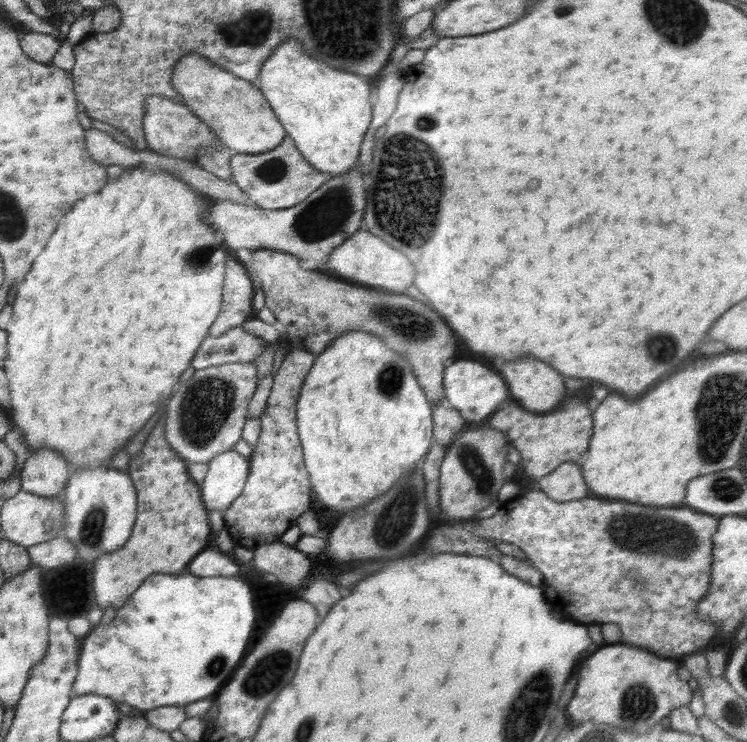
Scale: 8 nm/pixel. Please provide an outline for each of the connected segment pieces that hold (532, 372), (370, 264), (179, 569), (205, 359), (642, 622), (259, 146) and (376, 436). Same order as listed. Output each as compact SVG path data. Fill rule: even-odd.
M536 358L504 362L496 370L507 384L509 399L526 410L545 413L557 407L566 397L562 374Z
M362 227L329 254L326 266L344 276L348 282L359 282L368 288L386 288L398 294L413 292L413 280L417 273L414 264L402 254L402 251L390 248L384 240L372 236Z
M164 418L154 426L154 430L148 434L146 444L134 460L128 464L128 474L132 479L137 493L137 515L136 520L125 545L113 553L105 554L94 562L95 602L103 610L114 607L116 610L125 605L129 596L141 586L142 581L151 574L178 574L186 571L196 554L207 548L206 540L210 538L208 510L201 498L199 487L187 469L187 462L166 442L164 438Z
M241 326L230 329L222 336L208 335L200 343L191 367L203 370L228 363L252 363L270 345L261 337L246 333Z
M534 488L519 499L512 498L502 503L494 516L473 518L434 529L426 548L434 555L456 553L483 556L499 564L499 556L504 554L487 547L482 538L488 542L492 538L514 544L542 573L543 593L553 612L586 626L595 623L618 625L622 642L672 659L701 652L717 634L717 626L712 621L698 618L696 604L707 595L711 585L713 536L718 525L718 518L690 508L638 506L591 494L578 500L556 502L542 490Z
M186 53L173 68L172 85L181 96L181 102L189 106L197 117L209 126L219 138L235 153L260 154L274 150L287 135L285 128L274 114L262 91L252 82L244 80L226 69L207 61L200 53Z
M350 331L339 334L320 354L317 355L316 362L306 374L304 386L300 390L296 403L296 425L298 425L298 436L302 445L305 469L308 471L311 488L316 496L327 508L342 513L357 509L366 504L368 500L373 500L390 492L391 488L397 484L396 480L401 480L406 475L411 475L418 470L421 460L430 450L433 440L434 423L432 423L432 404L428 402L424 390L419 386L418 380L412 374L410 366L400 353L395 353L378 335L367 333L366 331Z

